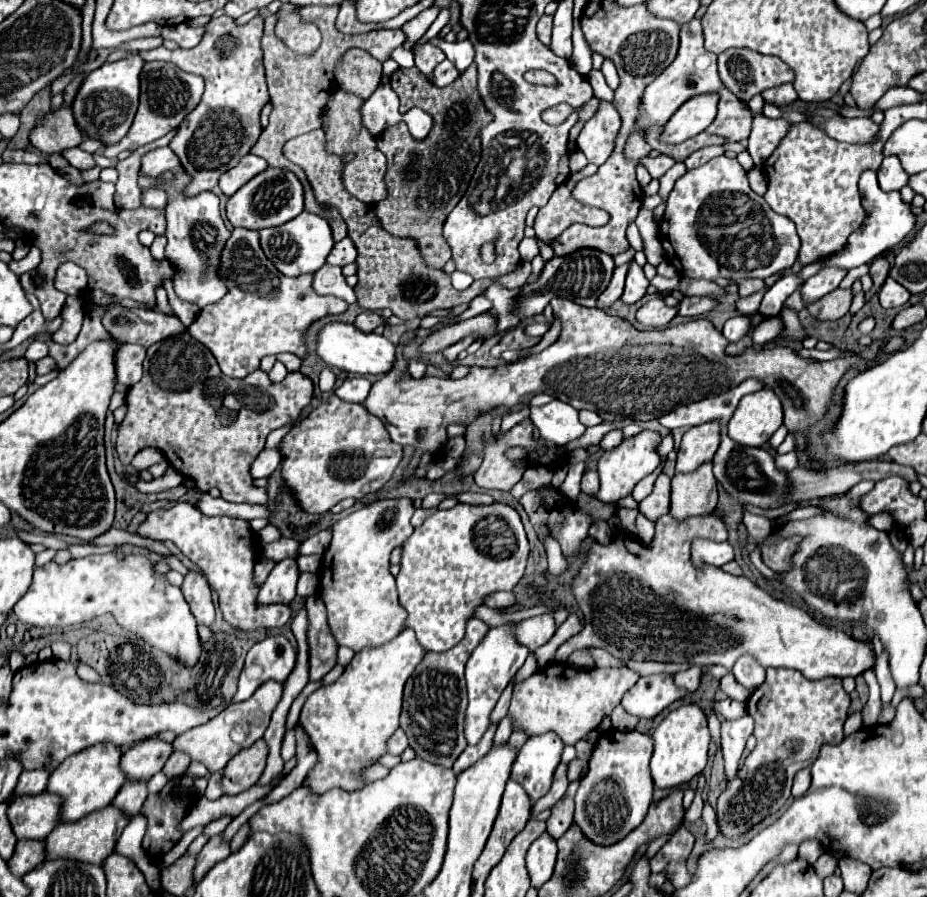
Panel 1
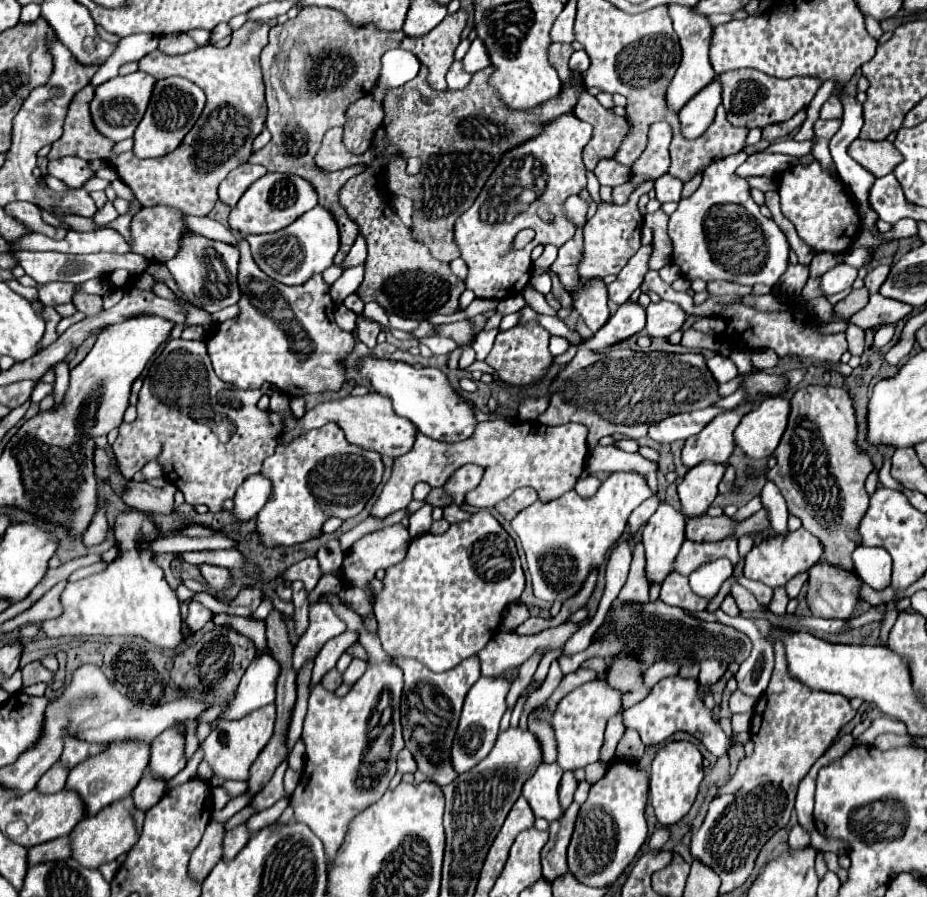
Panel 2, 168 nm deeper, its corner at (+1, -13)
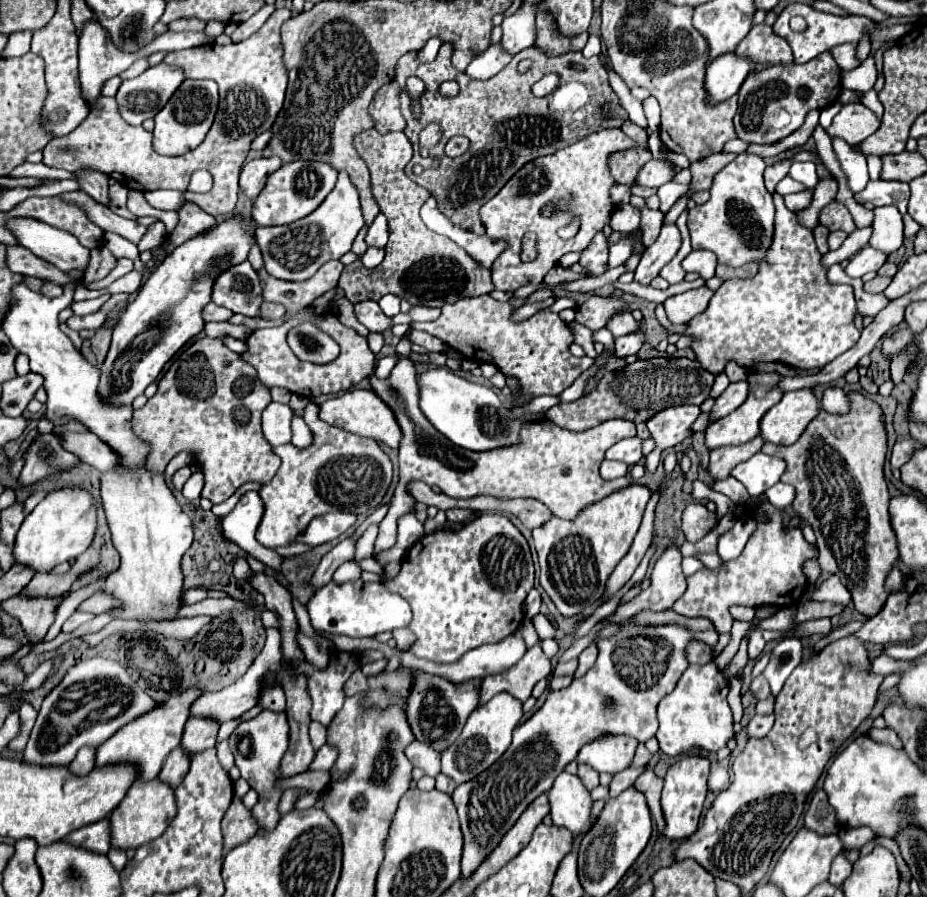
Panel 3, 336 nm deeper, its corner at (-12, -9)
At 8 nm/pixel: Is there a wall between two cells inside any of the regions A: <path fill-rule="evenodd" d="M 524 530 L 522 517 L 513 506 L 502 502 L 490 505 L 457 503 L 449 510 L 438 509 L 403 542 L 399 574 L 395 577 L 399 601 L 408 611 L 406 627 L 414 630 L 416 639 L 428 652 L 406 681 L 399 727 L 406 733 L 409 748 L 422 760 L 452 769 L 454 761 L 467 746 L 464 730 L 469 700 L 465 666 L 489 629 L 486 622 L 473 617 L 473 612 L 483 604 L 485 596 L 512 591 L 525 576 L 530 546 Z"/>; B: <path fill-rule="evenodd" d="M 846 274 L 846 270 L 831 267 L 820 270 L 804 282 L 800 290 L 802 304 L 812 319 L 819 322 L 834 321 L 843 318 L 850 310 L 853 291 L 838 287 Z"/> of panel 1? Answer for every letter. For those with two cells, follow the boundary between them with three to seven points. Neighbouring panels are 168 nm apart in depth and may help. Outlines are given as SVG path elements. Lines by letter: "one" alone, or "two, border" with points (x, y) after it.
A: two, border (472, 617), (465, 622), (464, 634), (452, 647), (439, 652), (431, 650), (428, 652)
B: two, border (838, 287), (814, 301), (807, 308)

